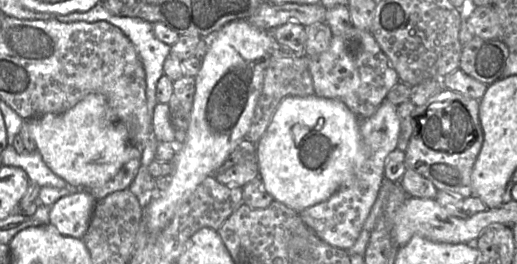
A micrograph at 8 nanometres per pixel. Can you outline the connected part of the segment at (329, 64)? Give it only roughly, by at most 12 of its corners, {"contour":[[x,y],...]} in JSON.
{"contour":[[354,26],[308,58],[316,96],[371,117],[400,81]]}

